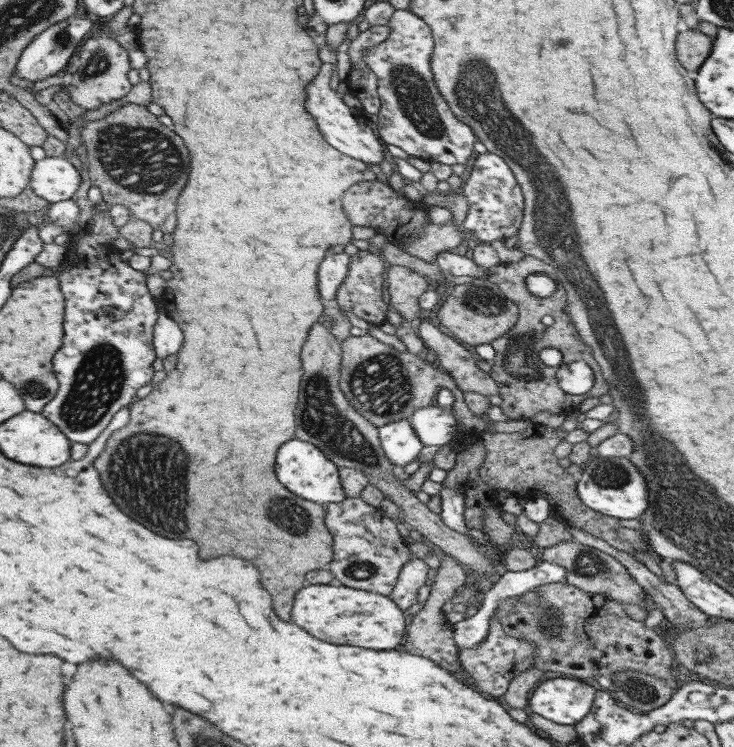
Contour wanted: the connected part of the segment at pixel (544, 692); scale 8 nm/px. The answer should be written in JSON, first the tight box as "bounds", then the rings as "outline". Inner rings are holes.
{"bounds":[531,676,596,726],"outline":[[[573,676],[556,677],[534,689],[531,710],[557,724],[574,726],[591,713],[596,696],[593,682]]]}

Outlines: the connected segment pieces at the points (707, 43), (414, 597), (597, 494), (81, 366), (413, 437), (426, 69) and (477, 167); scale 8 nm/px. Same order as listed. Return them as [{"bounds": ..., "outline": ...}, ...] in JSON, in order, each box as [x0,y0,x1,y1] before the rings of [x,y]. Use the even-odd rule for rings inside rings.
[{"bounds":[675,28,712,75],"outline":[[[682,28],[675,38],[677,60],[681,66],[694,75],[695,71],[703,64],[703,60],[711,52],[712,38],[696,30]]]},{"bounds":[391,554,433,610],"outline":[[[413,554],[413,560],[405,564],[401,570],[400,580],[391,594],[392,599],[397,602],[403,610],[409,610],[411,606],[421,600],[420,590],[425,586],[427,578],[431,577],[433,569]]]},{"bounds":[577,455,648,520],"outline":[[[594,455],[583,466],[582,471],[577,490],[587,507],[613,518],[623,518],[623,520],[638,518],[644,514],[648,506],[648,482],[629,458]]]},{"bounds":[41,205,160,446],"outline":[[[92,205],[92,220],[93,227],[91,231],[77,231],[72,233],[73,240],[68,245],[69,247],[69,260],[66,263],[69,267],[63,269],[58,278],[60,279],[61,288],[65,293],[66,300],[66,317],[65,317],[65,346],[61,348],[61,354],[57,354],[57,358],[53,360],[55,362],[55,370],[57,370],[56,376],[60,380],[60,389],[53,398],[52,402],[49,402],[48,406],[41,412],[47,419],[51,419],[70,439],[72,442],[80,442],[90,446],[105,432],[105,428],[111,424],[113,418],[123,409],[131,407],[137,400],[137,392],[139,388],[143,386],[151,385],[151,380],[155,378],[155,368],[153,368],[153,362],[157,360],[156,347],[154,346],[155,325],[159,320],[160,313],[157,306],[157,297],[153,296],[151,289],[148,287],[148,276],[144,271],[135,270],[129,266],[128,261],[121,260],[121,250],[115,246],[115,240],[119,238],[120,228],[115,225],[113,217],[111,217],[110,211],[99,210]]]},{"bounds":[380,419,424,467],"outline":[[[409,419],[382,426],[380,440],[387,458],[397,467],[411,464],[424,449],[424,444]]]},{"bounds":[365,10,478,166],"outline":[[[396,10],[391,17],[389,27],[391,36],[381,44],[365,49],[365,62],[372,67],[379,78],[378,93],[382,102],[378,114],[378,134],[386,144],[399,146],[407,154],[417,156],[432,163],[439,162],[449,166],[453,164],[467,164],[469,158],[475,154],[475,142],[478,142],[472,126],[464,123],[454,112],[435,82],[433,74],[433,51],[436,48],[436,39],[432,27],[425,19],[419,18],[410,10]]]},{"bounds":[460,150,526,242],"outline":[[[487,150],[479,154],[473,164],[472,172],[460,188],[467,196],[470,210],[464,220],[464,228],[474,232],[481,242],[504,241],[518,236],[524,222],[526,200],[516,173],[501,155]]]}]

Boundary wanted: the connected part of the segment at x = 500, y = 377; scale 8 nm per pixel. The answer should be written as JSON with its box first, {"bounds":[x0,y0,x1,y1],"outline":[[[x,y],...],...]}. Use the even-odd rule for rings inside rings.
{"bounds":[485,255,608,420],"outline":[[[526,255],[515,263],[501,263],[485,270],[485,277],[493,281],[507,297],[513,299],[520,308],[518,323],[507,334],[504,334],[492,346],[497,352],[496,360],[491,362],[493,379],[503,389],[500,392],[503,413],[511,420],[532,420],[539,412],[547,410],[552,414],[571,415],[580,410],[582,403],[589,397],[598,398],[601,394],[608,394],[608,382],[597,366],[593,356],[593,348],[583,342],[579,336],[571,315],[567,313],[567,289],[559,283],[555,269],[540,258]],[[533,273],[547,273],[557,281],[557,292],[549,298],[539,298],[530,292],[527,277]],[[545,348],[557,349],[562,355],[562,363],[570,364],[575,361],[587,361],[596,373],[596,384],[587,394],[575,395],[559,390],[559,382],[555,377],[559,366],[545,366],[539,358],[541,350]]]}

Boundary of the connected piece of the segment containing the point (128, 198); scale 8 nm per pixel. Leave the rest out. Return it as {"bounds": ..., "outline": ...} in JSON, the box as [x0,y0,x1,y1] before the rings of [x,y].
{"bounds":[80,103,191,233],"outline":[[[127,103],[97,121],[83,121],[80,135],[86,148],[90,183],[101,190],[103,200],[109,206],[125,203],[132,215],[149,222],[155,230],[175,233],[178,228],[177,200],[191,174],[191,152],[185,146],[185,140],[161,124],[159,116],[149,112],[149,106],[135,103]]]}

